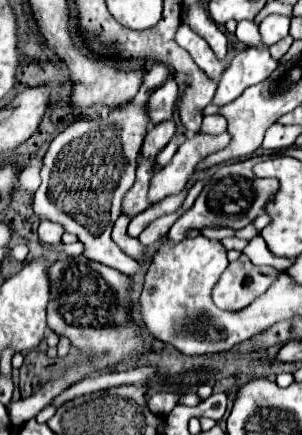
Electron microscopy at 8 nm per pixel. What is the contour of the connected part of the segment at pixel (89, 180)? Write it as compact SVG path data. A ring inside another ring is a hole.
M145 104L121 106L99 122L73 122L51 142L43 158L41 186L33 200L33 210L43 220L59 222L67 232L79 236L89 260L111 266L127 276L133 276L139 264L119 250L111 238L111 230L121 214L123 196L135 182L137 156L147 134L147 124L149 116Z

